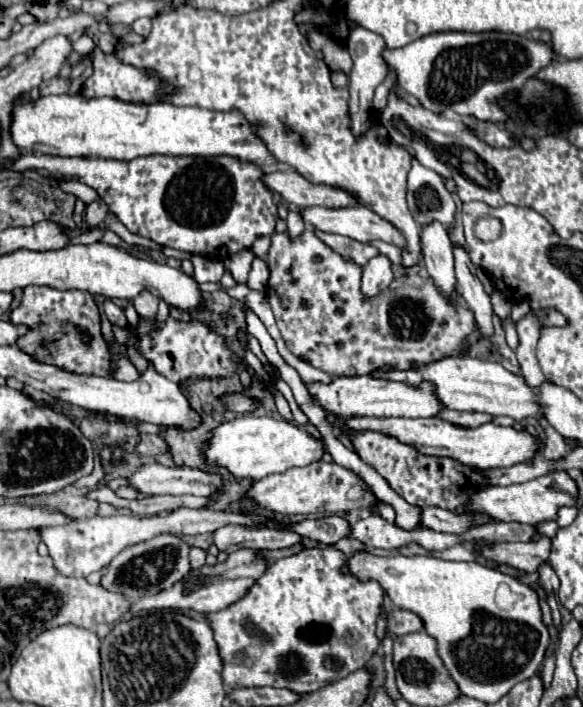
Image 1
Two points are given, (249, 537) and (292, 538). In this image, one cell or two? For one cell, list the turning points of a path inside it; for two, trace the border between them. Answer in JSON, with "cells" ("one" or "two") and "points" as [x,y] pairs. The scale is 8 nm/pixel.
{"cells":"one","points":[[251,535]]}

